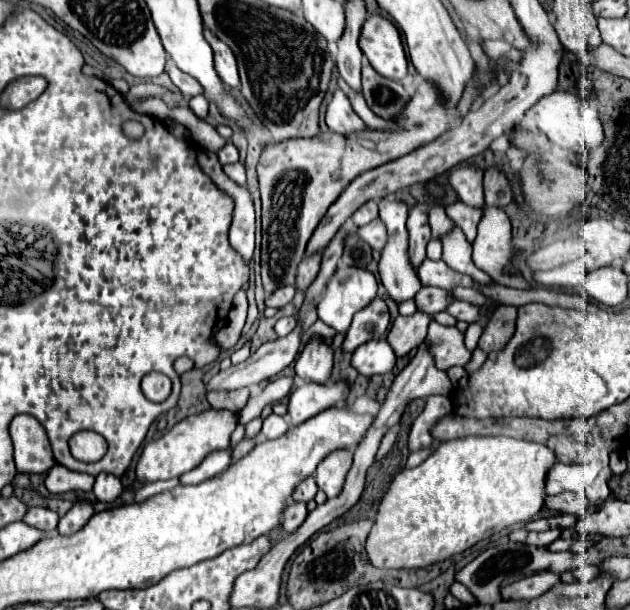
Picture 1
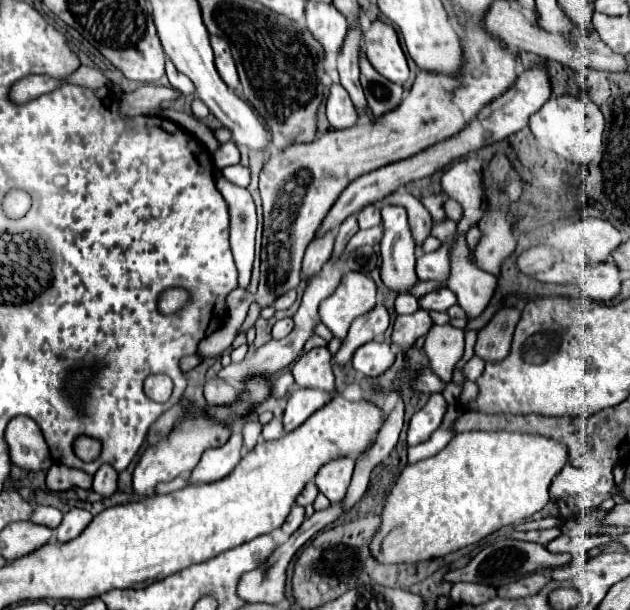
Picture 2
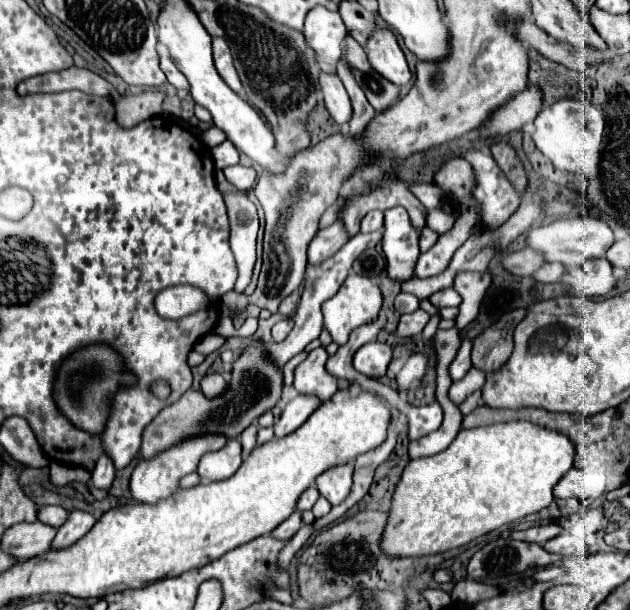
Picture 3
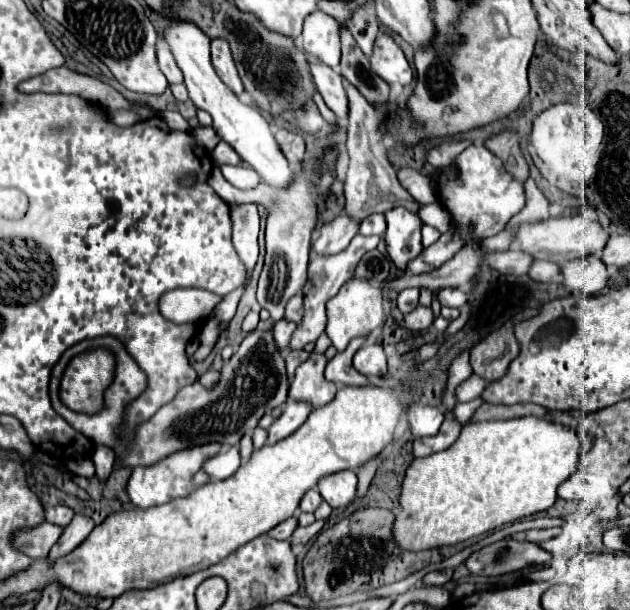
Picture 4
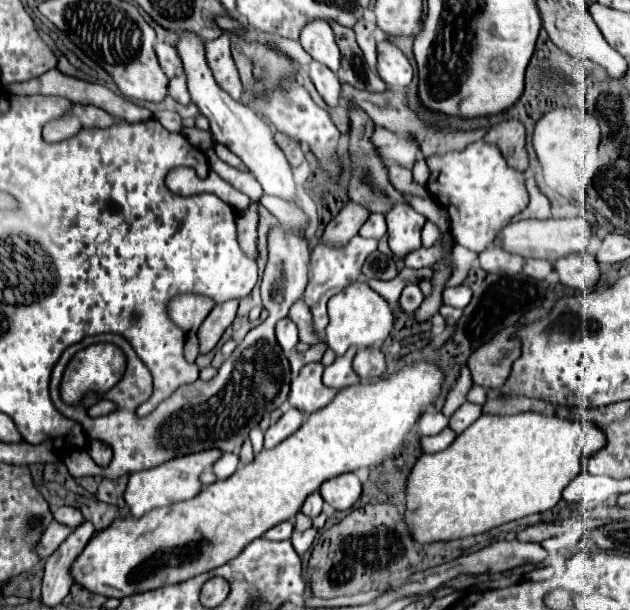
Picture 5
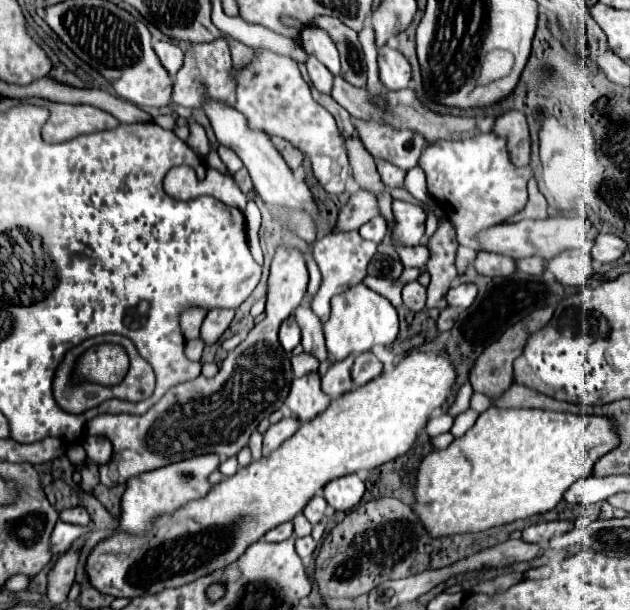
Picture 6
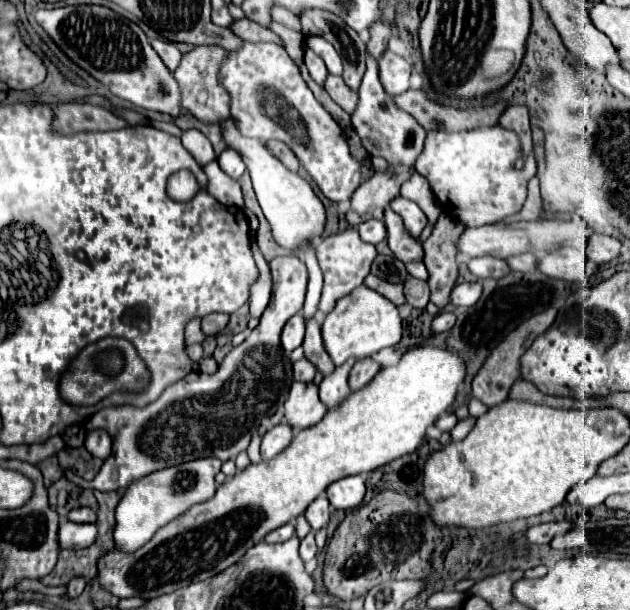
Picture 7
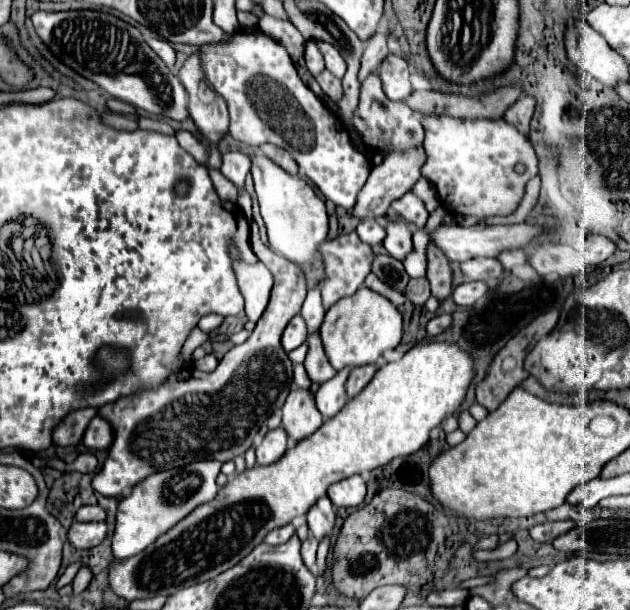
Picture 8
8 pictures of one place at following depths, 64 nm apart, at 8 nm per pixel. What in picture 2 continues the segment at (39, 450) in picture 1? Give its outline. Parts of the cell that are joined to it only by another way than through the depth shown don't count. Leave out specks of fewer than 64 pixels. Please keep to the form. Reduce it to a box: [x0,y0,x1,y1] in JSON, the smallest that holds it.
[4,416,52,470]

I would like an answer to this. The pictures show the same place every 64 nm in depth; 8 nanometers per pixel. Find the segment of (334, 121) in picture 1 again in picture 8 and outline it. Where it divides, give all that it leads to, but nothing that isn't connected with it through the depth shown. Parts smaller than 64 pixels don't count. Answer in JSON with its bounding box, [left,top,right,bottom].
[306,40,324,76]

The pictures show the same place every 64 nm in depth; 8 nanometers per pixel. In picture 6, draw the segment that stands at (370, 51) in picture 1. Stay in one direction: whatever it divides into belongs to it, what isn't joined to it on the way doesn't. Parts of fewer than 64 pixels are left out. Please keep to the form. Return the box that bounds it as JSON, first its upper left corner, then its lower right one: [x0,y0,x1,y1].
[378,48,412,90]

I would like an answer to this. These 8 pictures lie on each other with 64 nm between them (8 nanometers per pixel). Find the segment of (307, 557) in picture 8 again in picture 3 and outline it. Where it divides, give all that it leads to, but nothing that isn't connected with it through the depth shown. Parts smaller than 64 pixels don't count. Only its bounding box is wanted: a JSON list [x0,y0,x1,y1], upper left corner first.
[314,410,398,530]

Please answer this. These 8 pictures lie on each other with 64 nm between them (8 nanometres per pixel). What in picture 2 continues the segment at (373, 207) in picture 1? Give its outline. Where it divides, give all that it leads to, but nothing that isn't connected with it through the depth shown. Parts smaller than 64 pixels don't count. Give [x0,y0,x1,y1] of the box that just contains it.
[358,206,382,230]

